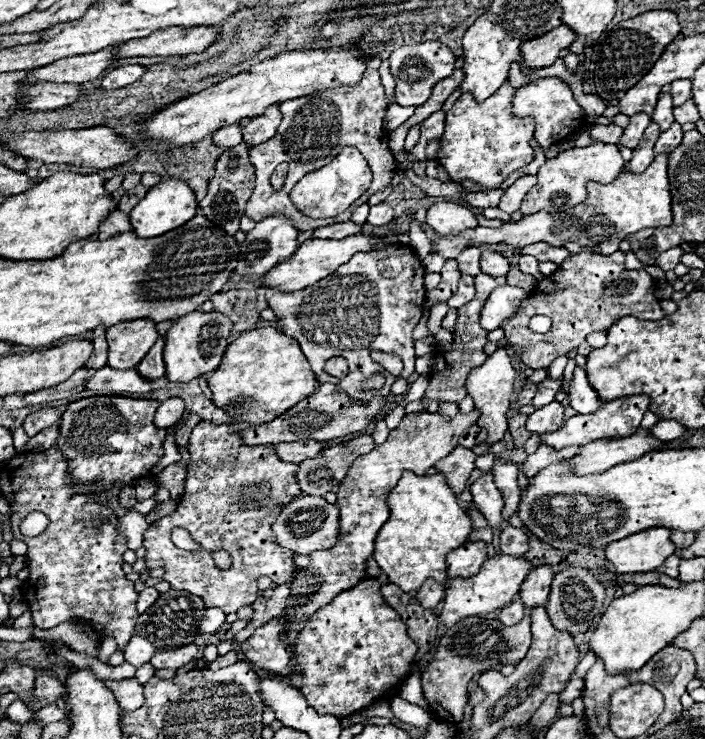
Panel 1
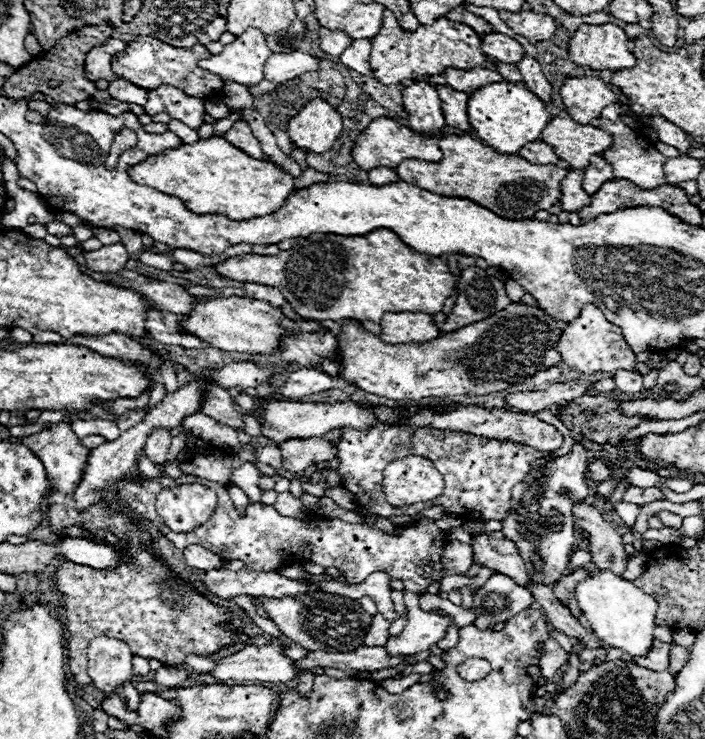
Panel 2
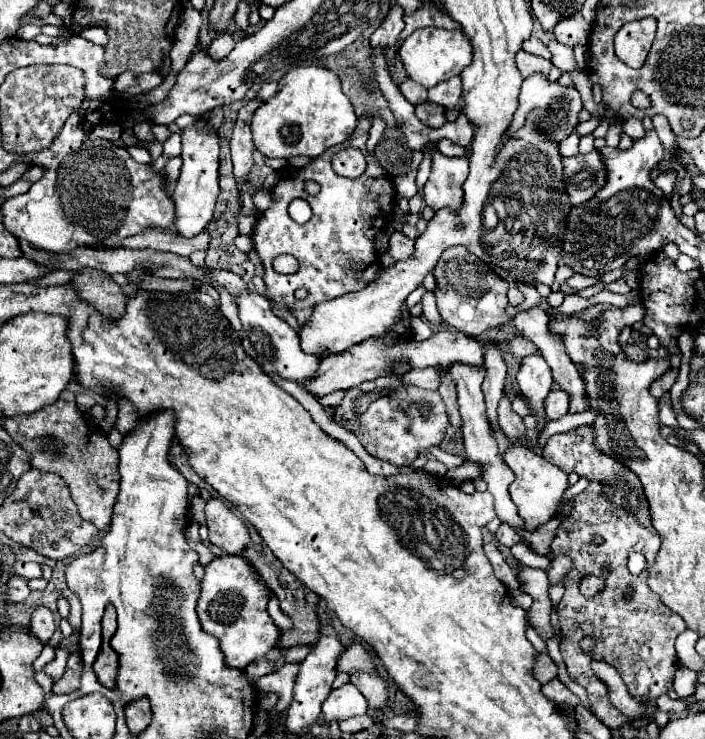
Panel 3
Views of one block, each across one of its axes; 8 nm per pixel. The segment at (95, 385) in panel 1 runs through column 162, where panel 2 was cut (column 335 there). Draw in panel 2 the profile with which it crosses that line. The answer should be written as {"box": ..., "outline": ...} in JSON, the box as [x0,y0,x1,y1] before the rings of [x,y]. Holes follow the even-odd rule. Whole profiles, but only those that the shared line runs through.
{"box":[282,368,336,400],"outline":[[[298,368],[296,372],[288,374],[282,386],[282,400],[298,400],[308,394],[324,392],[336,388],[336,378],[326,376],[326,372],[318,372],[314,368]]]}

